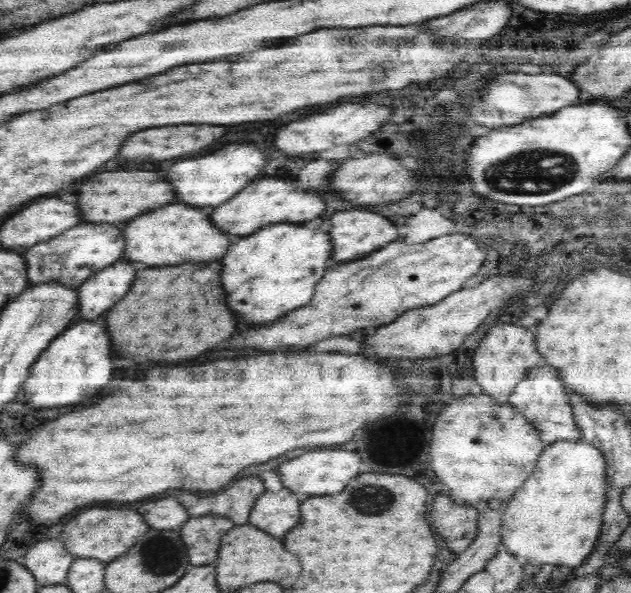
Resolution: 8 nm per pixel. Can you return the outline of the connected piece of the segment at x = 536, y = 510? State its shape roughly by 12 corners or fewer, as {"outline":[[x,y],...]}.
{"outline":[[550,443],[504,506],[502,549],[582,564],[599,541],[606,461]]}

